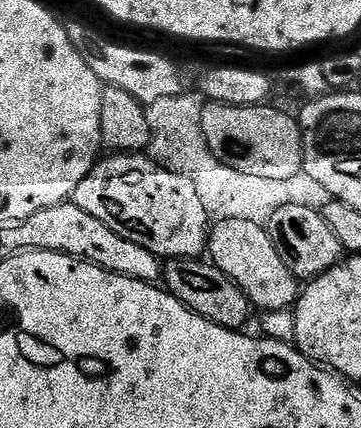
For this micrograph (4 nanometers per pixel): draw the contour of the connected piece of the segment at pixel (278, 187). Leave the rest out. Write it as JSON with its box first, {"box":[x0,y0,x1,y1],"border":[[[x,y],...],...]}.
{"box":[147,94,334,225],"border":[[[189,94],[163,97],[148,104],[147,121],[153,130],[153,140],[148,150],[162,167],[189,178],[210,220],[255,221],[265,225],[271,217],[275,217],[277,210],[283,209],[283,205],[307,205],[321,211],[328,203],[334,202],[333,195],[327,193],[326,187],[310,175],[302,173],[287,177],[287,181],[270,181],[264,177],[247,177],[247,173],[239,173],[239,169],[223,165],[200,136],[202,100],[196,94]]]}

